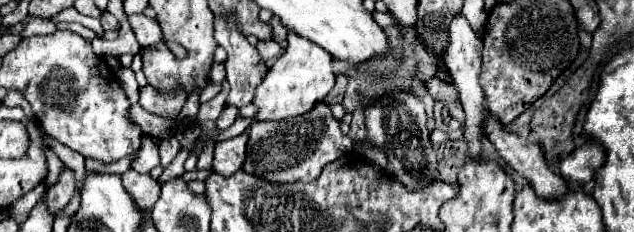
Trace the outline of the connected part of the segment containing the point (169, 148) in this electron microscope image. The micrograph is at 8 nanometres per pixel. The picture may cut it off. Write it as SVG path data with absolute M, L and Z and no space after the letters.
M170 136L170 138L166 138L166 140L160 140L160 144L158 144L158 148L160 148L160 160L162 160L162 166L166 168L172 160L174 160L174 156L180 152L180 142L174 138L174 136Z

